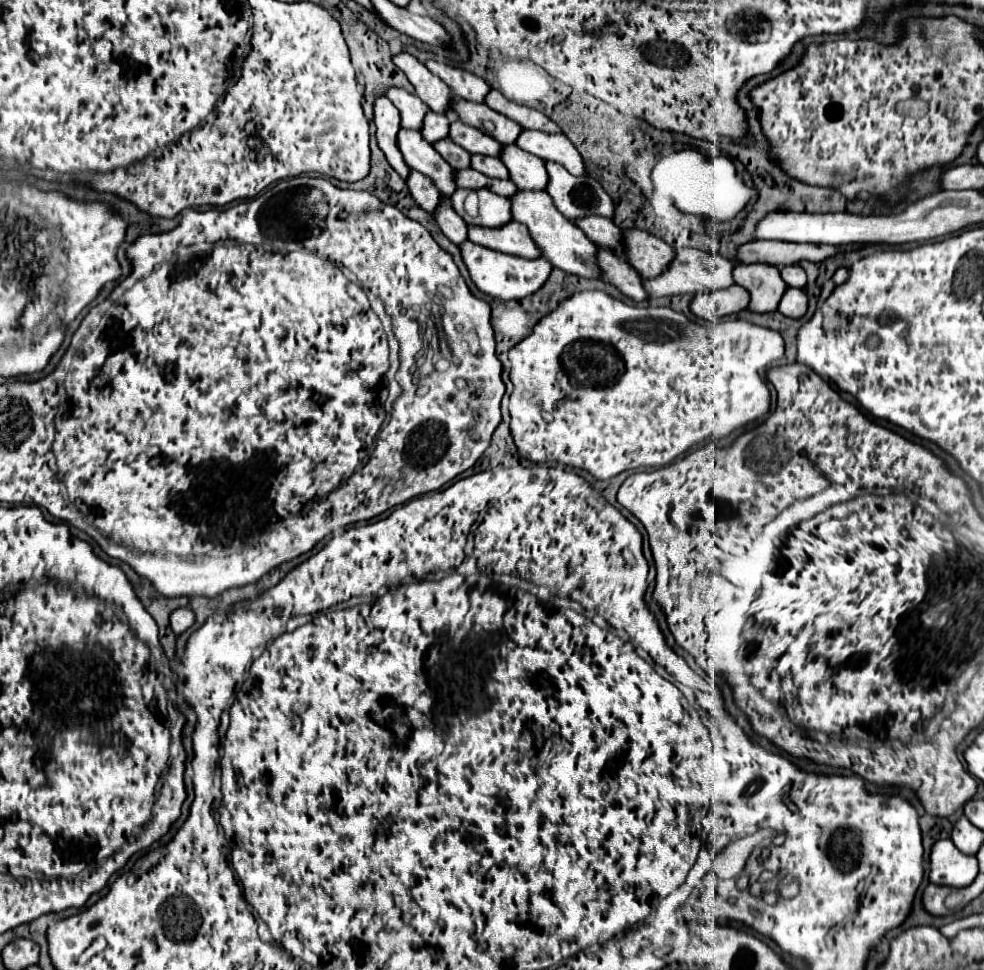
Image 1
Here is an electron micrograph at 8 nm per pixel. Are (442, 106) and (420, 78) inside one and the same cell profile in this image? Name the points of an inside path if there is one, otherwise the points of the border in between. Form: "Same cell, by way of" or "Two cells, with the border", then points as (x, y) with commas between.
Same cell, by way of (431, 90)

